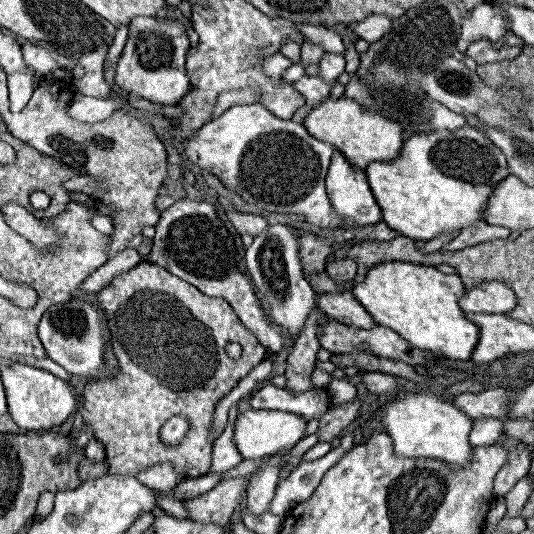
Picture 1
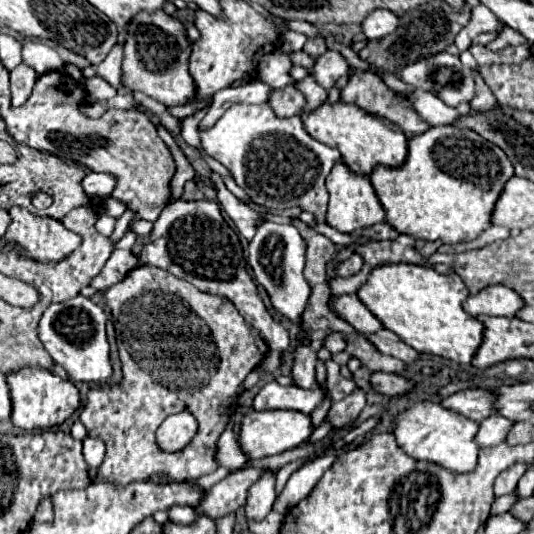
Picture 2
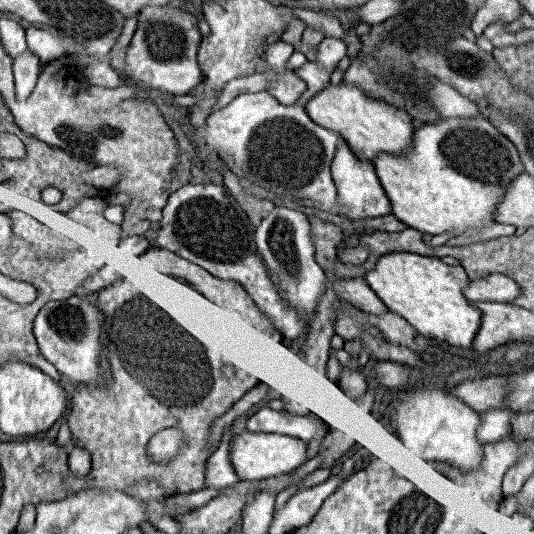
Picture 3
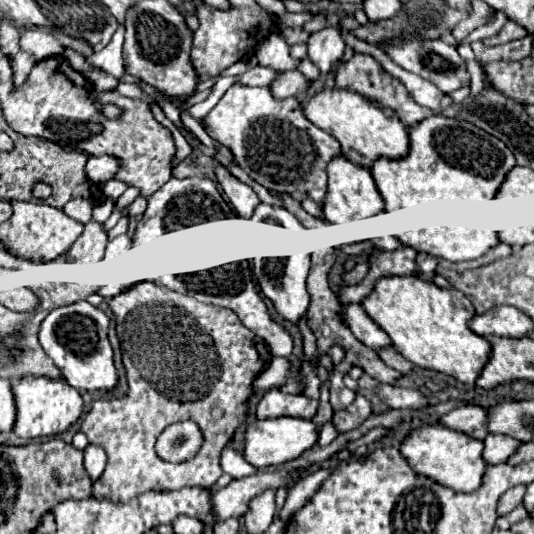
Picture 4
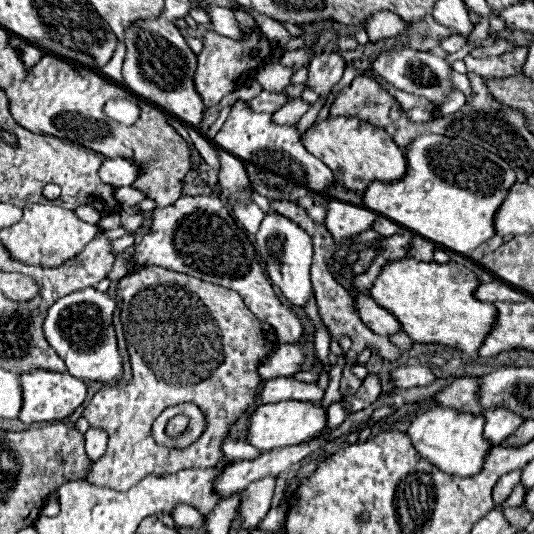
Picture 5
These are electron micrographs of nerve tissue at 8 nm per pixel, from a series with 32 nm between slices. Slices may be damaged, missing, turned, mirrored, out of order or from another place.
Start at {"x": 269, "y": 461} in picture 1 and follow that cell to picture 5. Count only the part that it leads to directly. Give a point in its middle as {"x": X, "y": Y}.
{"x": 256, "y": 502}

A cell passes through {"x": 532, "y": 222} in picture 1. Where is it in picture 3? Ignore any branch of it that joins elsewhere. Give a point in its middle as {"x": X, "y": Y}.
{"x": 527, "y": 206}

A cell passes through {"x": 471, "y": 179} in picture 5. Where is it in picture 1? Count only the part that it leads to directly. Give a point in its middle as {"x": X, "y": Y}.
{"x": 439, "y": 183}

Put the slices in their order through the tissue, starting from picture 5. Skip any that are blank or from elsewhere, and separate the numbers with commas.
5, 4, 2, 3, 1

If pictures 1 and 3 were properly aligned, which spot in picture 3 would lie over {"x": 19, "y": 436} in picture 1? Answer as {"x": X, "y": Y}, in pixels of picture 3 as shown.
{"x": 4, "y": 443}

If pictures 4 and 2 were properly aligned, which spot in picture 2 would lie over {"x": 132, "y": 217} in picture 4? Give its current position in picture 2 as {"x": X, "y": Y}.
{"x": 135, "y": 235}

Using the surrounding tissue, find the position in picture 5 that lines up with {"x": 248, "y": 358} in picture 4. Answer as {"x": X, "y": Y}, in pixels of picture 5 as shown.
{"x": 253, "y": 344}

